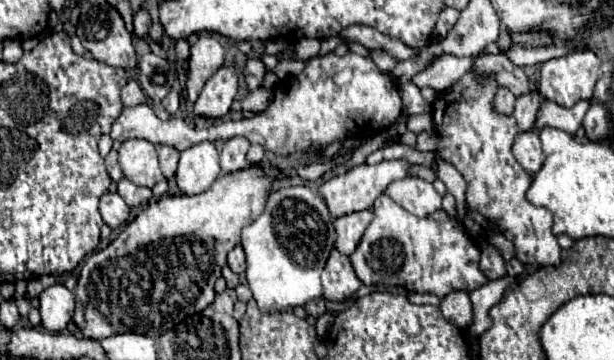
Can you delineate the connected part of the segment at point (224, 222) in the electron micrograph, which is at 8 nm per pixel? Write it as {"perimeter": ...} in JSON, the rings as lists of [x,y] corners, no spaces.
{"perimeter":[[[249,164],[247,168],[243,170],[237,170],[237,172],[231,172],[231,174],[223,174],[219,176],[205,192],[201,194],[195,194],[195,196],[161,196],[159,200],[151,202],[141,214],[137,214],[137,218],[133,222],[127,224],[127,228],[101,252],[95,252],[93,256],[87,258],[87,262],[83,264],[81,268],[81,274],[79,274],[79,282],[77,282],[77,288],[75,288],[75,302],[77,302],[77,308],[75,308],[75,314],[73,314],[73,320],[75,324],[81,328],[83,336],[87,338],[93,338],[93,340],[101,340],[101,338],[107,338],[111,334],[123,334],[123,332],[135,332],[135,334],[145,334],[145,336],[151,336],[151,338],[159,338],[161,334],[165,334],[167,330],[175,328],[175,324],[183,322],[183,318],[191,316],[191,314],[197,314],[199,310],[205,310],[213,298],[215,298],[215,280],[221,276],[221,270],[227,266],[227,254],[239,244],[239,234],[241,234],[241,228],[251,224],[263,210],[265,210],[265,202],[267,202],[267,196],[273,188],[273,184],[281,180],[281,170],[277,170],[275,166],[267,166],[267,164]]]}

